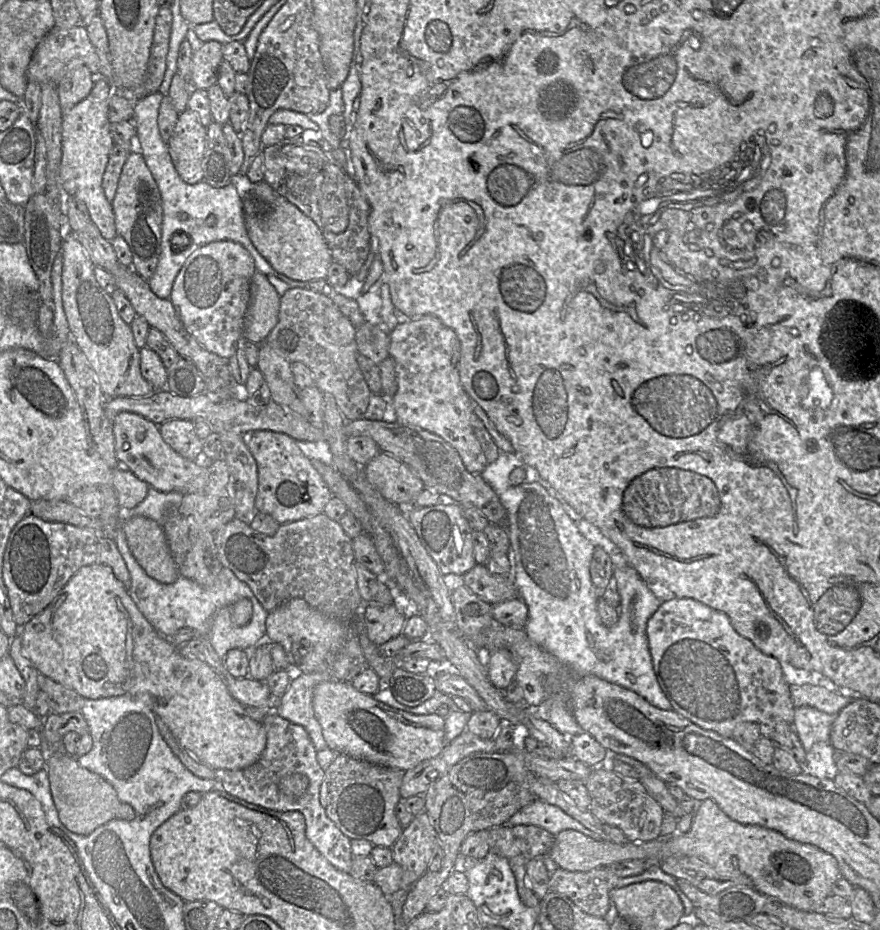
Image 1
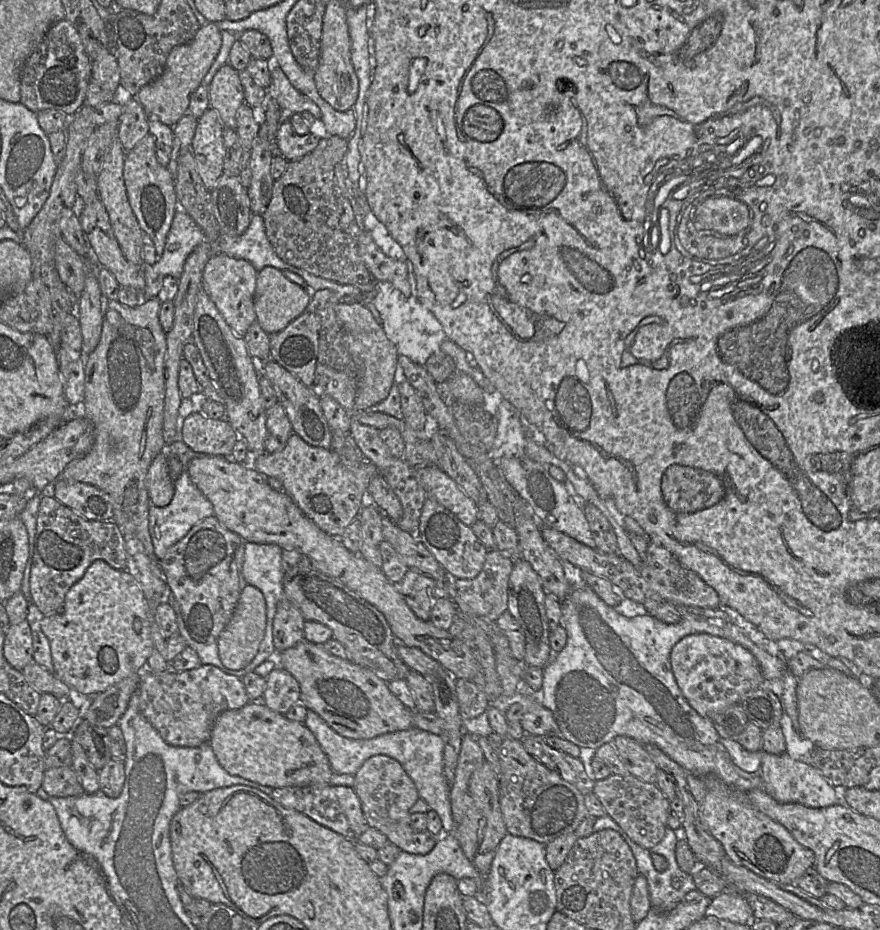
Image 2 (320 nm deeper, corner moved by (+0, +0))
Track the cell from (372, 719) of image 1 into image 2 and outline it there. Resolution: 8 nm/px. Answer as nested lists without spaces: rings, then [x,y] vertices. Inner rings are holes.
[[[305,639],[299,641],[296,645],[285,649],[284,651],[276,654],[276,662],[278,667],[281,667],[290,673],[298,682],[300,687],[300,703],[303,704],[308,710],[315,712],[319,715],[327,725],[332,728],[339,735],[350,739],[371,739],[385,733],[392,733],[402,730],[408,730],[413,727],[412,724],[412,711],[405,707],[389,690],[387,683],[377,677],[369,668],[352,663],[349,660],[342,659],[335,656],[324,649],[322,644],[315,644]]]

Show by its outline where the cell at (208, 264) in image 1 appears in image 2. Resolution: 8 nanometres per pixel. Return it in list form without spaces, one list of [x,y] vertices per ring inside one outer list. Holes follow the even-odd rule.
[[[225,253],[213,254],[203,271],[202,287],[234,334],[239,337],[244,337],[249,327],[256,321],[254,294],[257,273],[258,271],[247,260],[236,259]]]

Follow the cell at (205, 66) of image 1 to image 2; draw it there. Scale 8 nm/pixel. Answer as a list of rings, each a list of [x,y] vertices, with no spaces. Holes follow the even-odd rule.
[[[225,64],[208,86],[209,107],[219,114],[224,127],[235,129],[236,112],[244,103],[244,91],[238,71]]]

